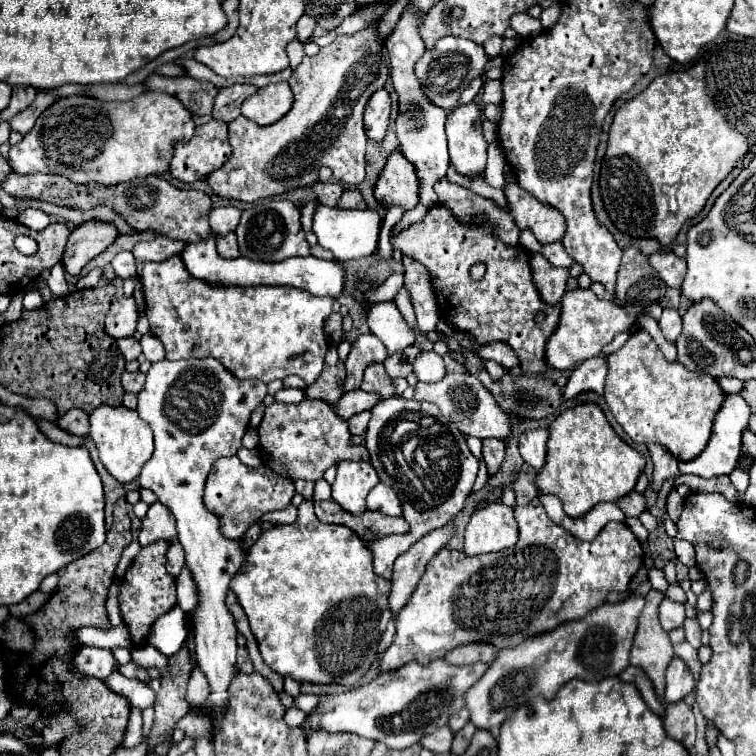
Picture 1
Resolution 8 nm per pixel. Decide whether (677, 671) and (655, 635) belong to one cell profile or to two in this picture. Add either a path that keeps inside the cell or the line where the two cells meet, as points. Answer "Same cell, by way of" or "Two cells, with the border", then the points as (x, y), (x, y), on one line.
Two cells, with the border (666, 703), (664, 698), (664, 690), (666, 685), (666, 670), (669, 666), (669, 663), (673, 660), (673, 657), (676, 656)

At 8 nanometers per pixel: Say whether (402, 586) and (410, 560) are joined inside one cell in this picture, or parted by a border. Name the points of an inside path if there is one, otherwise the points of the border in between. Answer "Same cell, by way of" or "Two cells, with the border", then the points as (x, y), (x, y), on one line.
Same cell, by way of (407, 573)

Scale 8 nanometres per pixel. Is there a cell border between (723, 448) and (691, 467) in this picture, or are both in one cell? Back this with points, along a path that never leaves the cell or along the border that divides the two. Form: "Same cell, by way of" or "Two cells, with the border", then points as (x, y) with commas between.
Same cell, by way of (707, 459)

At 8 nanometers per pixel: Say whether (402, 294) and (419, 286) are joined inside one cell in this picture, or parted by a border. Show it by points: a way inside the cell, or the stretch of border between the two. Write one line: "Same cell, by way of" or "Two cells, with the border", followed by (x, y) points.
Two cells, with the border (405, 284), (411, 294), (414, 312), (416, 315), (417, 329)

